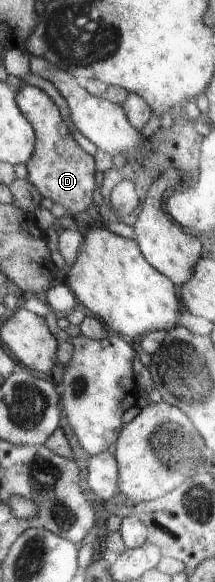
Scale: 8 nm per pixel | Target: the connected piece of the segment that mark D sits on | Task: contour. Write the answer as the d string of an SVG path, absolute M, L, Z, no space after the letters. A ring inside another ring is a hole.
M25 85L18 89L16 101L19 110L30 122L35 131L35 153L26 163L27 180L40 192L42 197L48 197L53 203L66 207L70 214L88 215L94 212L93 194L96 189L94 175L97 165L95 158L85 152L60 116L54 101L40 88Z

